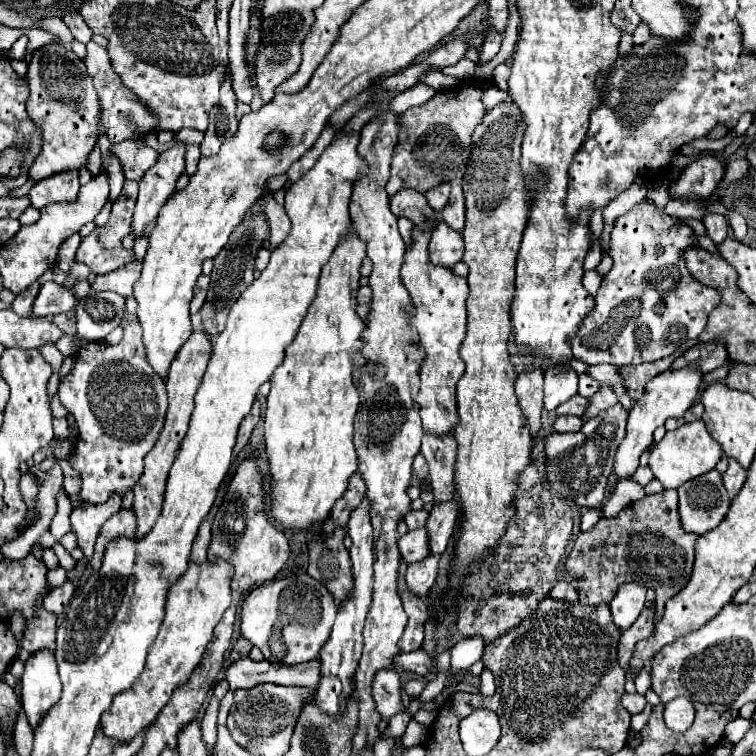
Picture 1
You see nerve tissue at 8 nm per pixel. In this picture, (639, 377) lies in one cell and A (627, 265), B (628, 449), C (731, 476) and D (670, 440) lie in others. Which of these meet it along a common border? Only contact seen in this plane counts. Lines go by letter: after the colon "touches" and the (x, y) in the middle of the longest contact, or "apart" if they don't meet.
A: touches (647, 362)
B: touches (647, 381)
C: apart
D: apart

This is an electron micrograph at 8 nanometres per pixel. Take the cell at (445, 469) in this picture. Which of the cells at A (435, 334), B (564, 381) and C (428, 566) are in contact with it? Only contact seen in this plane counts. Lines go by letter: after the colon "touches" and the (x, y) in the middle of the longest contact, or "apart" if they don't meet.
A: touches (437, 433)
B: apart
C: apart

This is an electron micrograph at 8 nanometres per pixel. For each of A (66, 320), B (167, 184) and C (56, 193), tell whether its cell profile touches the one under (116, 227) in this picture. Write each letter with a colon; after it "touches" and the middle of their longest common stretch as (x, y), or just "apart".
A: apart
B: touches (134, 207)
C: apart

